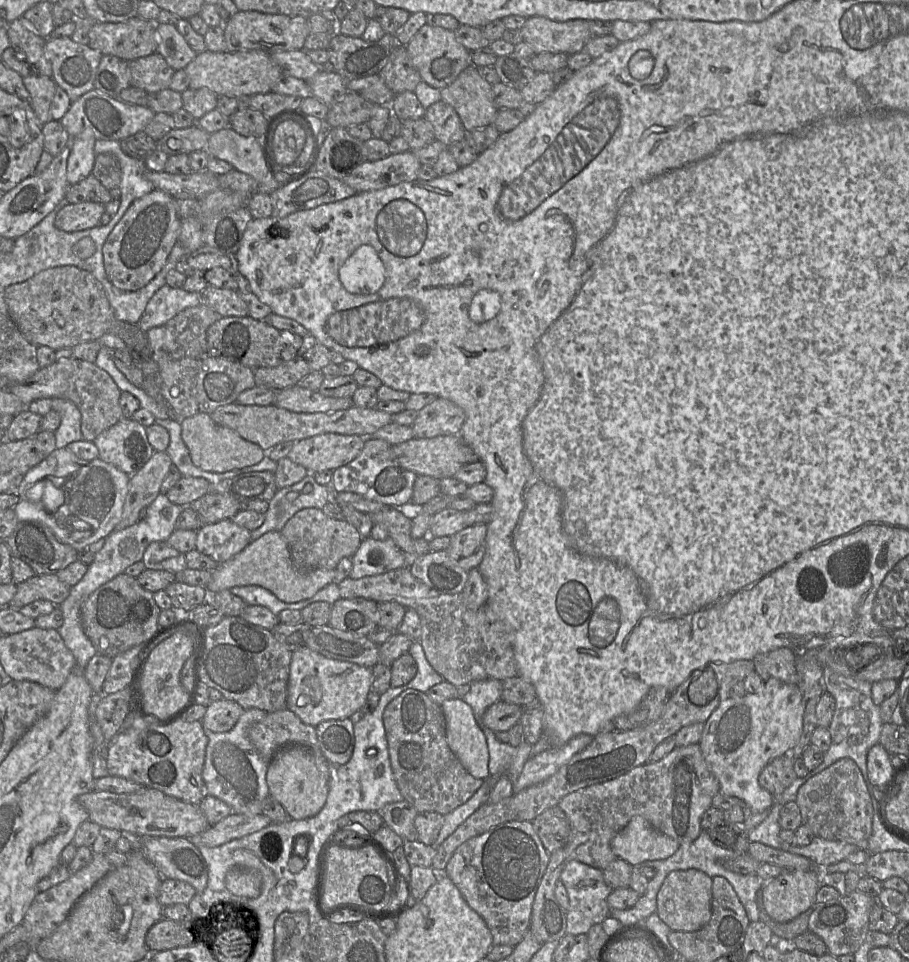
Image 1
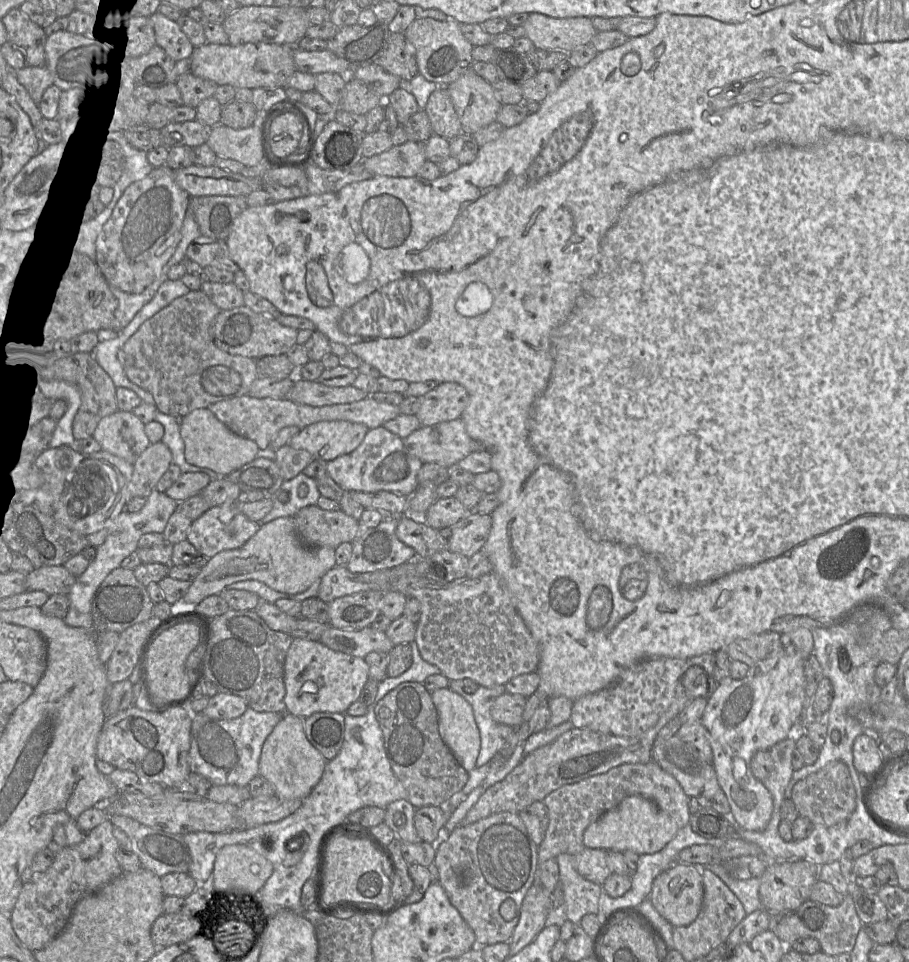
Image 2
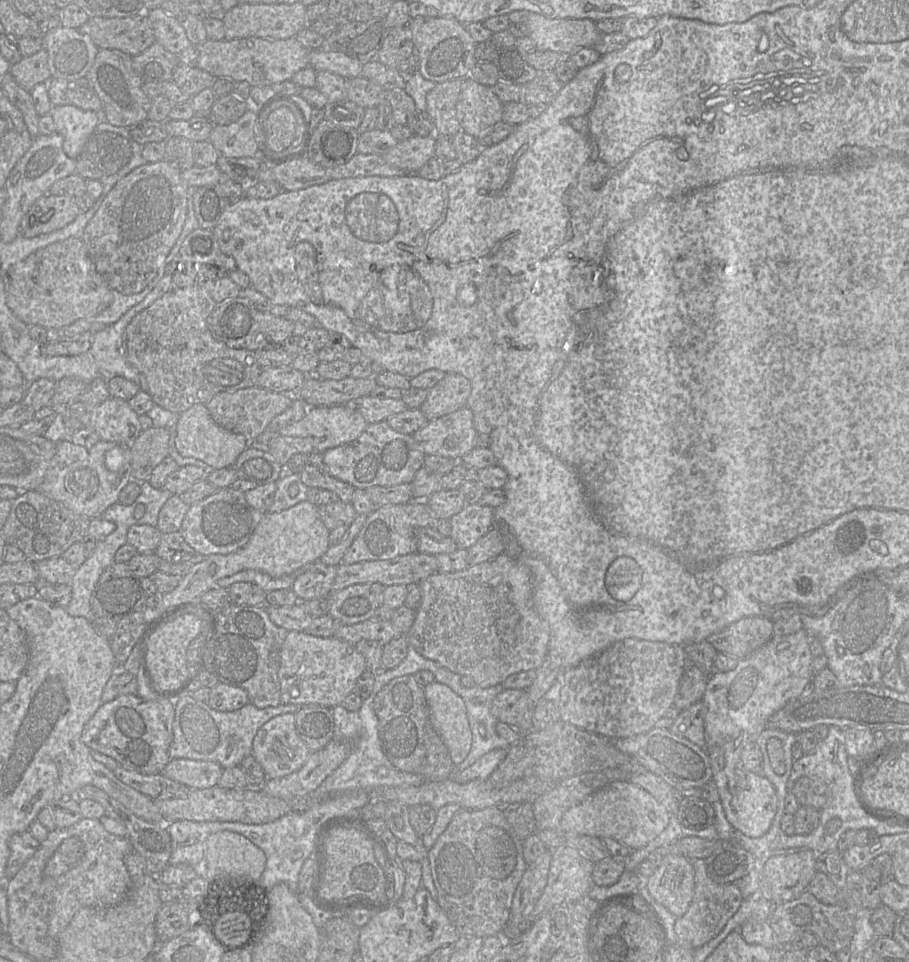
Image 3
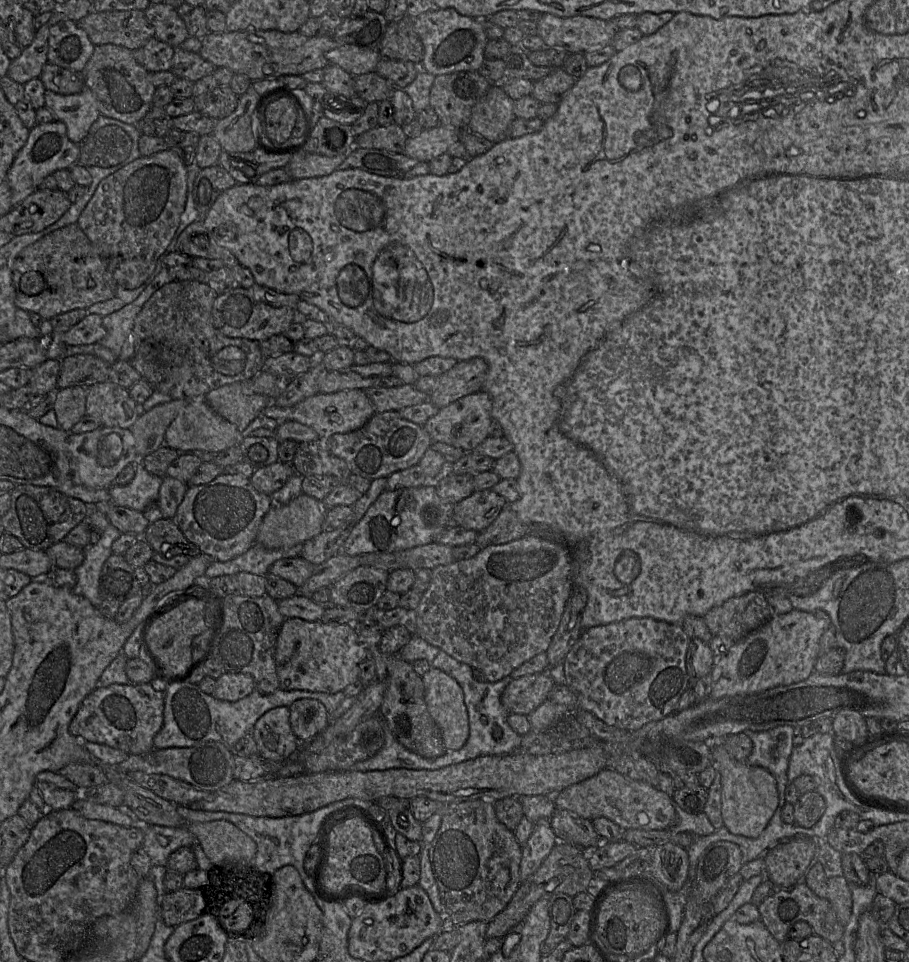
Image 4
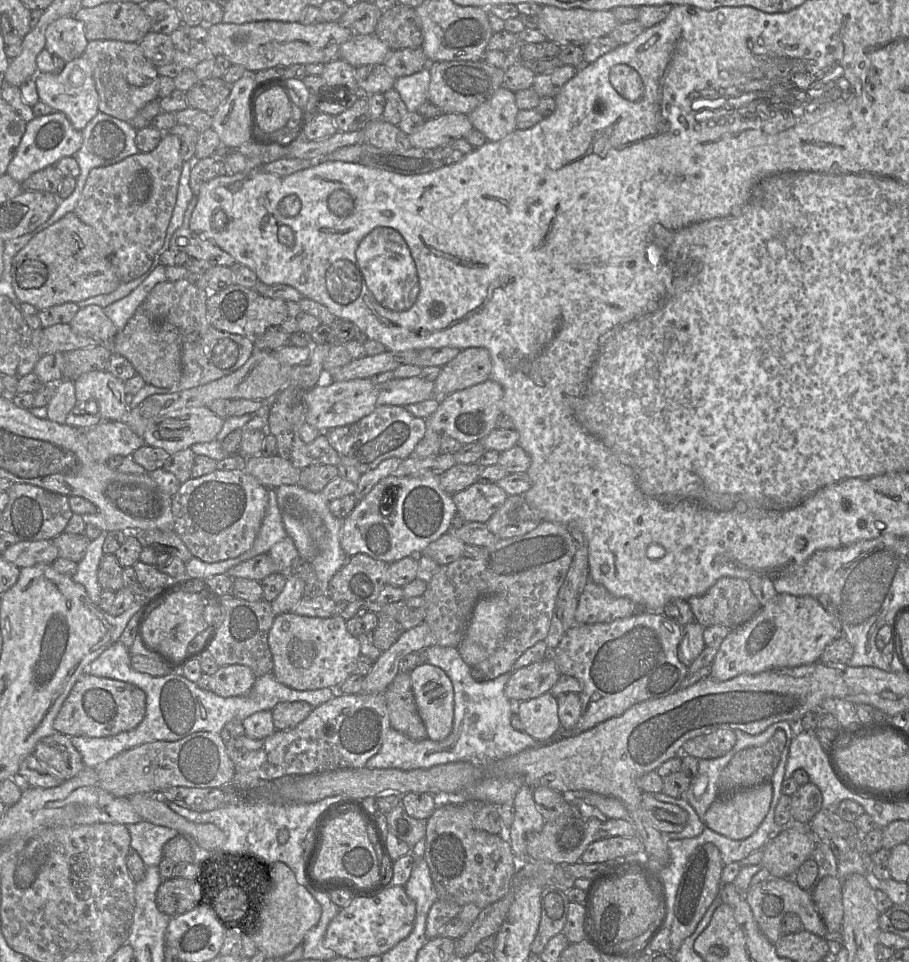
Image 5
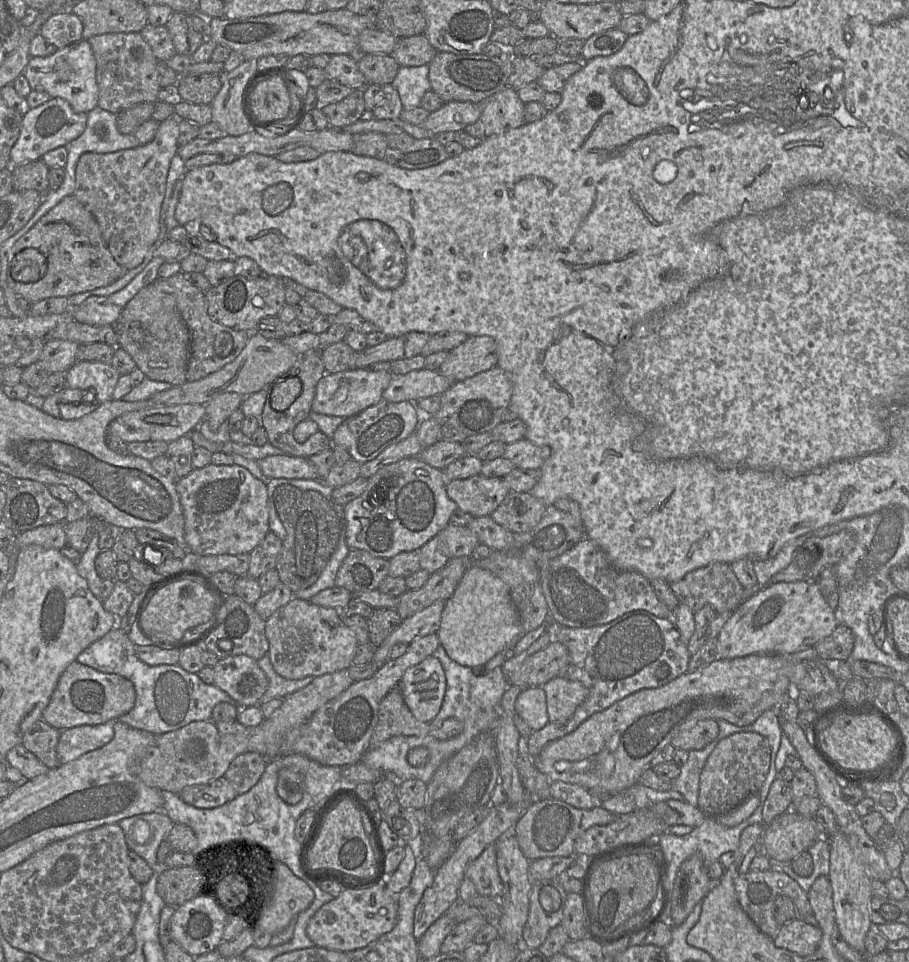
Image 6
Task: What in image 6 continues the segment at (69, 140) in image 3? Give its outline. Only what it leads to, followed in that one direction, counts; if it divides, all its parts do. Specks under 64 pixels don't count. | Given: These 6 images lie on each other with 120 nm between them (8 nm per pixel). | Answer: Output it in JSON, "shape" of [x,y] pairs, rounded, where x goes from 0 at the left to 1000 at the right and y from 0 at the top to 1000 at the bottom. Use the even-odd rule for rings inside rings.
{"shape":[[[96,41],[63,51],[51,59],[33,60],[25,78],[35,94],[47,95],[56,102],[72,103],[85,117],[98,117],[108,110],[109,91],[106,85],[106,61]]]}

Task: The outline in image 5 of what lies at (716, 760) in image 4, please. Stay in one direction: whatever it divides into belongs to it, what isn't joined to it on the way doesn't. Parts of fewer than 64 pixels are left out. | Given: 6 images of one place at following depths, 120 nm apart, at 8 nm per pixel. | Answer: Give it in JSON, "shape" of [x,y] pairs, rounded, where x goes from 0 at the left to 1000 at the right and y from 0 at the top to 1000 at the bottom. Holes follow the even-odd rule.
{"shape":[[[847,812],[821,820],[791,827],[776,846],[774,857],[782,863],[804,872],[814,873],[826,869],[843,849],[850,830]]]}

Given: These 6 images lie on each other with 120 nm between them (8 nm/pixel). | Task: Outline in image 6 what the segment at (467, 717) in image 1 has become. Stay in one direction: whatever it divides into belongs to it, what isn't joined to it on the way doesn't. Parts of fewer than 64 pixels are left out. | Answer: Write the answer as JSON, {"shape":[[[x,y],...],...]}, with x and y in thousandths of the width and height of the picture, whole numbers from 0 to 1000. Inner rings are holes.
{"shape":[[[474,681],[450,693],[438,715],[455,745],[463,751],[474,751],[482,743],[491,718],[485,688]]]}

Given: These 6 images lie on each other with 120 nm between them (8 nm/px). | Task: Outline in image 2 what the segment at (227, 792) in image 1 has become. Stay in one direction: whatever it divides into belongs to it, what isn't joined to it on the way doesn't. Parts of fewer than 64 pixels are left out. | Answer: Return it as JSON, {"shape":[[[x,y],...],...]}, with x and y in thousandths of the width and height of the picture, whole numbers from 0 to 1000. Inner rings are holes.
{"shape":[[[274,735],[264,745],[255,748],[234,747],[223,740],[211,742],[210,774],[207,783],[210,802],[226,808],[233,816],[273,817],[274,813],[285,805],[285,789],[293,767],[315,742],[318,741],[283,740]]]}

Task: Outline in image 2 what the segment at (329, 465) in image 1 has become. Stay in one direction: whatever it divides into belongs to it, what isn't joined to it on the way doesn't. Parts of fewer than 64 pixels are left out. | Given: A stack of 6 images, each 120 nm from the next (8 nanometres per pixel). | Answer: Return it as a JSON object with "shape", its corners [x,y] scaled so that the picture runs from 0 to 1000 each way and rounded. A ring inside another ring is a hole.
{"shape":[[[353,438],[331,446],[318,463],[339,469],[344,476],[361,480],[389,469],[405,447],[399,441],[384,438]]]}

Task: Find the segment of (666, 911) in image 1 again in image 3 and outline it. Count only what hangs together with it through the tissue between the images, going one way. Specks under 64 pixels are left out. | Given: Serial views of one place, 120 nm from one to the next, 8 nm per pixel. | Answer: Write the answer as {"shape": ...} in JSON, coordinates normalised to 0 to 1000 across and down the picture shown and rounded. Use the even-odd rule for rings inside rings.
{"shape":[[[747,888],[734,889],[713,914],[715,931],[745,954],[760,940],[765,927],[763,897]]]}

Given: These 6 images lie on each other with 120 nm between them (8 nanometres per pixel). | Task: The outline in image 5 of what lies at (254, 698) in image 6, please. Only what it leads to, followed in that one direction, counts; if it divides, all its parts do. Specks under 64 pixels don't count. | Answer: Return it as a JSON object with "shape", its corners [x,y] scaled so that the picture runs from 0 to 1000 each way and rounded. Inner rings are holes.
{"shape":[[[244,692],[233,702],[232,718],[243,725],[270,723],[278,715],[281,707],[282,704],[273,692]]]}

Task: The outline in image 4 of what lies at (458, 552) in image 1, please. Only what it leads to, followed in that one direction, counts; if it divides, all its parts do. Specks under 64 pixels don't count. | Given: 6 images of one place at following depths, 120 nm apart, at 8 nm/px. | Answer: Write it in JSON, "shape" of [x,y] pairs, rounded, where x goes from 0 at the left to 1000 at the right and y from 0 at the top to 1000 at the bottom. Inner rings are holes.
{"shape":[[[540,508],[521,510],[498,525],[497,538],[504,547],[527,554],[535,550],[558,525],[556,519]]]}

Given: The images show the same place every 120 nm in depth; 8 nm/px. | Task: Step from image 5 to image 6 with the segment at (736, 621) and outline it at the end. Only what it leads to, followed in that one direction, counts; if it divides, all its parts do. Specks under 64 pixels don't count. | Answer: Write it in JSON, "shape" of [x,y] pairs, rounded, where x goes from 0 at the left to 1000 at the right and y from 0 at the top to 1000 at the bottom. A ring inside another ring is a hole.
{"shape":[[[783,584],[767,590],[750,602],[737,606],[737,610],[747,626],[758,630],[762,636],[778,628],[783,629],[789,637],[806,636],[818,625],[818,610],[811,602],[804,587],[799,584]]]}

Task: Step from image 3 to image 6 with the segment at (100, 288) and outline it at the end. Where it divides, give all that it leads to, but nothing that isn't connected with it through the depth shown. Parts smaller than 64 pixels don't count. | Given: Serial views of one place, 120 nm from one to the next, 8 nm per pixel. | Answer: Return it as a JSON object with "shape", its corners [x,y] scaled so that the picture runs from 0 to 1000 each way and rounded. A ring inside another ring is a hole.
{"shape":[[[79,202],[17,252],[9,265],[7,295],[19,309],[39,315],[119,297],[139,283],[122,265],[103,225]]]}

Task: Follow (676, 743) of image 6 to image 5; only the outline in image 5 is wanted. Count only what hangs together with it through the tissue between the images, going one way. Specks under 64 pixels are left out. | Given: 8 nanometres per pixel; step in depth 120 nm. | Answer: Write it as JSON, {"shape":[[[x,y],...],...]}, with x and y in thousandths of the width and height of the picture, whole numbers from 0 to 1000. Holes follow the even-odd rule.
{"shape":[[[791,758],[757,769],[750,775],[750,784],[768,789],[791,788],[805,780],[810,772],[807,759]]]}

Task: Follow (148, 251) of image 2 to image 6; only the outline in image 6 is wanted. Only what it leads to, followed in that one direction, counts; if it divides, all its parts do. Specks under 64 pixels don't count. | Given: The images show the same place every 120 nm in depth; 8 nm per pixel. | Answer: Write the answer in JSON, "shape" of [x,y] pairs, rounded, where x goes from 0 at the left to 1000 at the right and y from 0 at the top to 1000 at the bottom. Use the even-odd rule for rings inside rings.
{"shape":[[[191,120],[176,127],[169,144],[150,154],[122,159],[91,159],[83,176],[81,203],[106,228],[112,246],[125,270],[142,282],[153,277],[176,242],[177,215],[189,164],[197,155],[197,124]]]}

